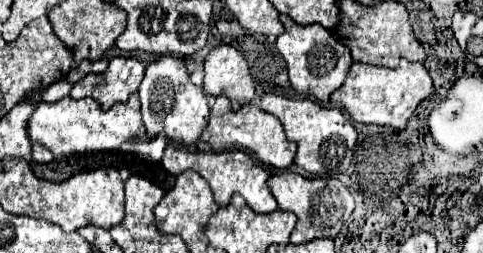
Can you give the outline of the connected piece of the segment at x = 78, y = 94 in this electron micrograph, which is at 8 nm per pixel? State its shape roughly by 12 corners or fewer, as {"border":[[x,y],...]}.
{"border":[[111,58],[105,72],[73,84],[71,98],[103,110],[139,90],[145,66]]}

